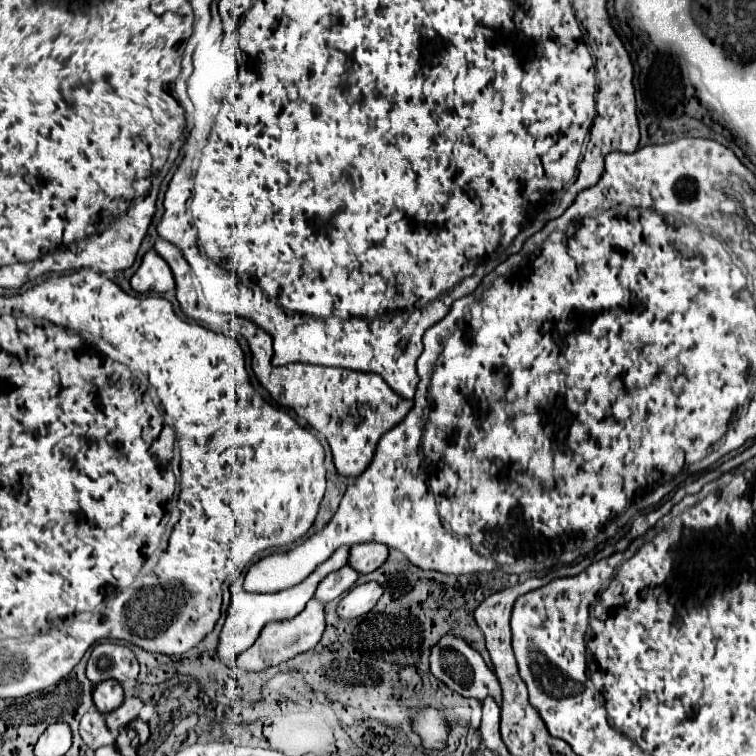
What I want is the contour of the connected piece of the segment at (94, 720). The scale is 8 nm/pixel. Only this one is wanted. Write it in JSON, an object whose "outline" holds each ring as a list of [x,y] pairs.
{"outline":[[[92,707],[80,721],[80,735],[86,741],[88,747],[98,749],[102,745],[114,743],[114,735],[106,727],[106,715],[100,713],[96,707]]]}

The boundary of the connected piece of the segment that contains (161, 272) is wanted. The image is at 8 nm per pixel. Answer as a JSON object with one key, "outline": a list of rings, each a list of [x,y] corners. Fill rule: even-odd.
{"outline":[[[152,249],[144,255],[138,271],[130,279],[136,293],[166,293],[174,291],[174,275],[168,263]]]}

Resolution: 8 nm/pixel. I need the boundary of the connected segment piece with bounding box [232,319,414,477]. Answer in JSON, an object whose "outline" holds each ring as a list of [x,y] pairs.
{"outline":[[[232,319],[232,329],[246,337],[252,351],[252,371],[256,373],[262,387],[272,399],[284,407],[296,411],[298,417],[306,419],[316,431],[320,431],[334,455],[334,465],[344,477],[358,477],[370,465],[378,439],[398,425],[408,411],[412,401],[394,393],[380,375],[358,373],[350,369],[334,369],[306,363],[292,363],[286,367],[272,367],[270,363],[270,337],[266,331],[250,325],[246,319]]]}

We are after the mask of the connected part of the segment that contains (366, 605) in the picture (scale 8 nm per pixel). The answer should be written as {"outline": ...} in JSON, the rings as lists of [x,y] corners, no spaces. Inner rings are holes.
{"outline":[[[374,581],[350,589],[346,599],[342,599],[338,605],[338,615],[344,619],[354,619],[354,617],[366,615],[382,597],[382,593],[384,593],[382,589],[384,587]]]}

